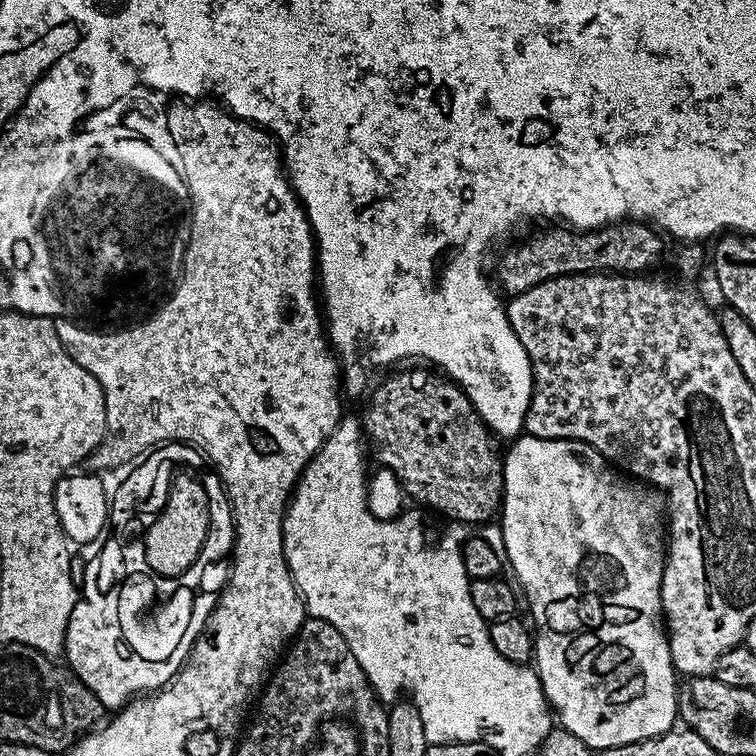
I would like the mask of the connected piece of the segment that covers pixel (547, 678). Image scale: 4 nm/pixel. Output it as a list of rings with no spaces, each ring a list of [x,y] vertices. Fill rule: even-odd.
[[[521,434],[511,441],[512,444],[502,456],[504,466],[504,498],[502,507],[498,513],[498,521],[500,520],[500,532],[504,535],[504,544],[502,543],[502,552],[512,563],[512,568],[516,571],[516,576],[520,579],[519,587],[522,589],[522,596],[528,599],[528,608],[532,611],[531,623],[536,623],[534,632],[534,667],[537,676],[540,677],[540,684],[544,687],[544,696],[548,699],[551,711],[560,715],[559,723],[570,734],[574,734],[574,738],[582,738],[582,742],[586,742],[586,746],[593,750],[603,750],[605,748],[617,748],[623,744],[633,744],[639,740],[649,740],[655,736],[660,736],[663,732],[673,731],[674,725],[678,720],[678,673],[672,664],[672,655],[670,654],[670,646],[668,645],[668,634],[666,631],[666,621],[664,619],[664,607],[660,601],[660,591],[662,590],[662,574],[664,573],[664,562],[666,559],[666,497],[659,488],[639,479],[633,478],[631,475],[625,474],[621,469],[613,466],[601,452],[594,446],[584,444],[580,440],[547,440],[546,438],[538,438],[537,436],[529,436]]]

